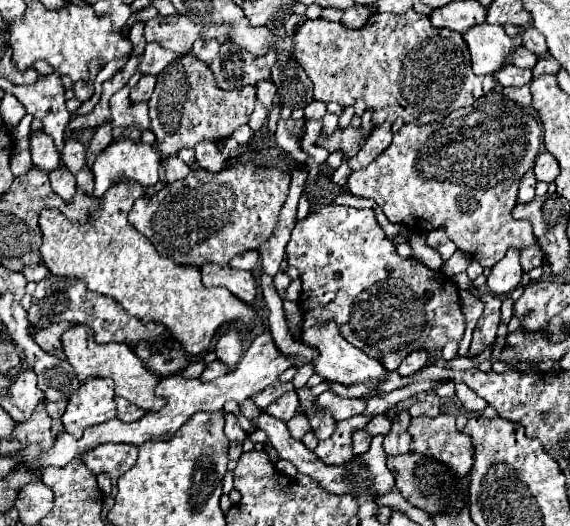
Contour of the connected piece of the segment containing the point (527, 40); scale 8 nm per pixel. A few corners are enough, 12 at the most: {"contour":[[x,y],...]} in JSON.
{"contour":[[528,26],[522,32],[522,46],[542,56],[548,52],[542,34]]}

